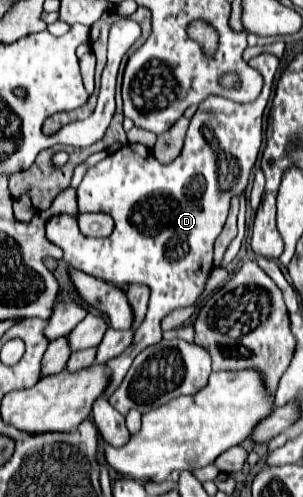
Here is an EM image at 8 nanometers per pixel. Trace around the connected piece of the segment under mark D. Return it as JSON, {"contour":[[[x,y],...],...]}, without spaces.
{"contour":[[[271,53],[257,55],[249,61],[253,69],[257,69],[263,77],[263,91],[253,103],[235,103],[231,99],[213,95],[207,97],[197,113],[191,117],[187,137],[183,151],[179,157],[175,157],[171,163],[161,165],[149,147],[145,145],[125,145],[119,151],[107,155],[103,161],[99,161],[95,167],[87,171],[81,185],[77,187],[77,199],[79,199],[79,213],[109,213],[115,221],[115,229],[111,237],[105,239],[93,239],[85,237],[79,231],[77,217],[75,215],[55,215],[47,223],[47,239],[63,249],[63,261],[87,275],[93,275],[97,279],[103,279],[107,283],[113,283],[117,287],[129,285],[129,283],[143,283],[151,287],[151,299],[149,309],[145,315],[145,321],[135,331],[131,347],[127,347],[125,353],[119,357],[107,361],[107,367],[111,369],[111,383],[105,391],[109,395],[119,387],[123,381],[127,369],[131,367],[133,359],[149,345],[157,345],[161,341],[161,321],[167,313],[191,307],[199,299],[199,295],[205,289],[205,283],[213,269],[213,243],[223,231],[231,199],[241,195],[247,189],[251,169],[255,165],[263,141],[263,116],[269,102],[274,86],[275,74],[279,67],[279,59]]]}

